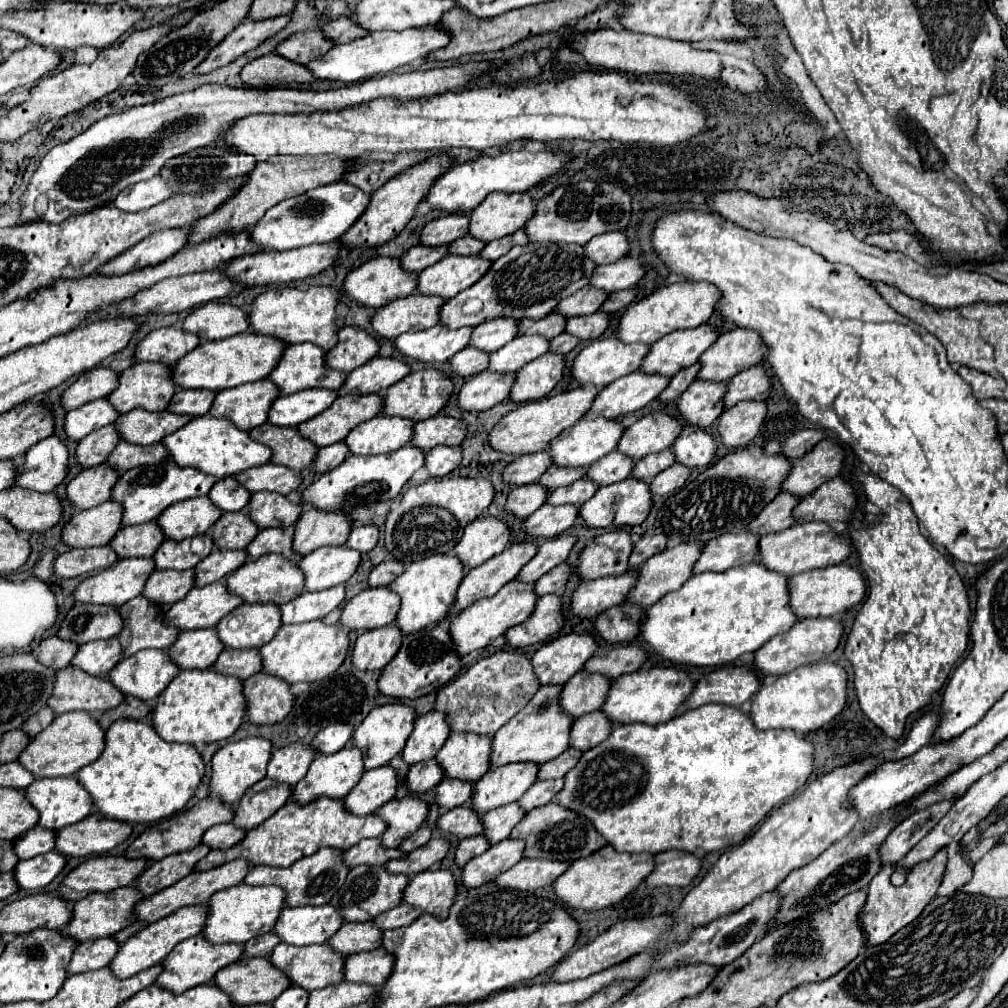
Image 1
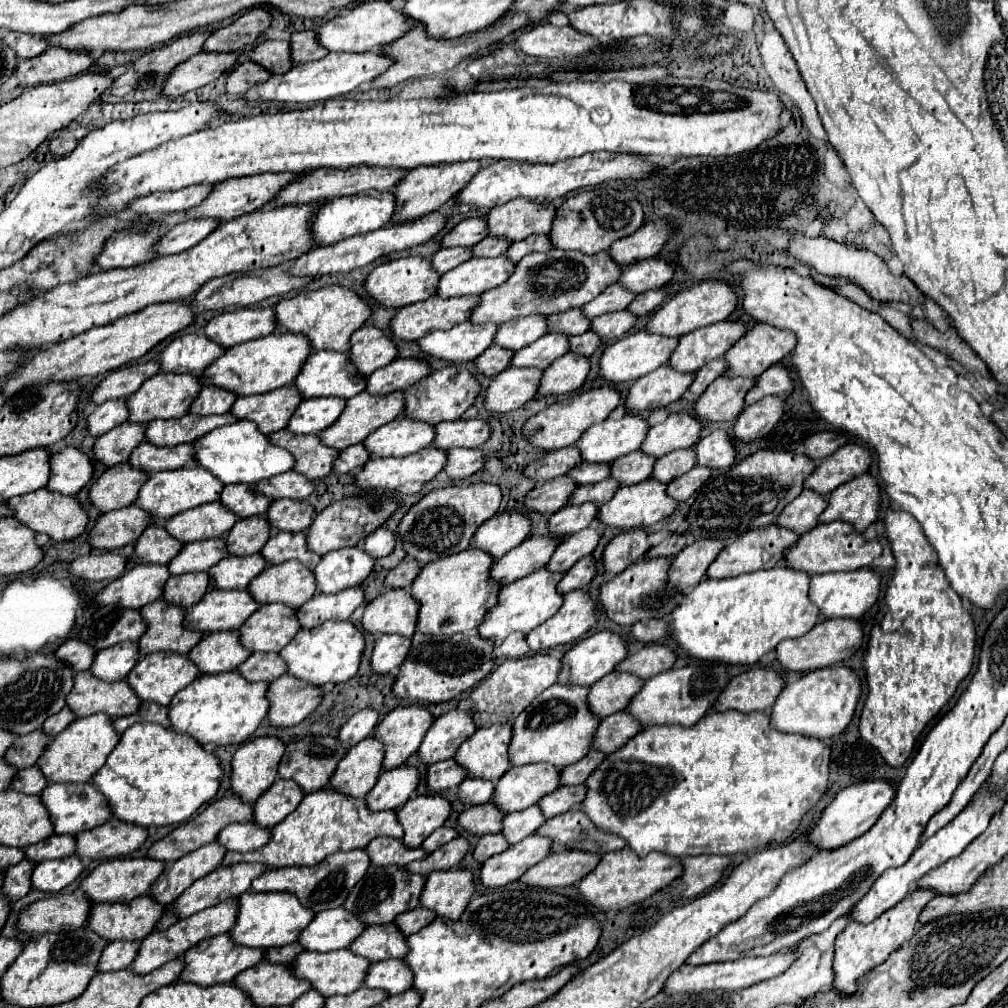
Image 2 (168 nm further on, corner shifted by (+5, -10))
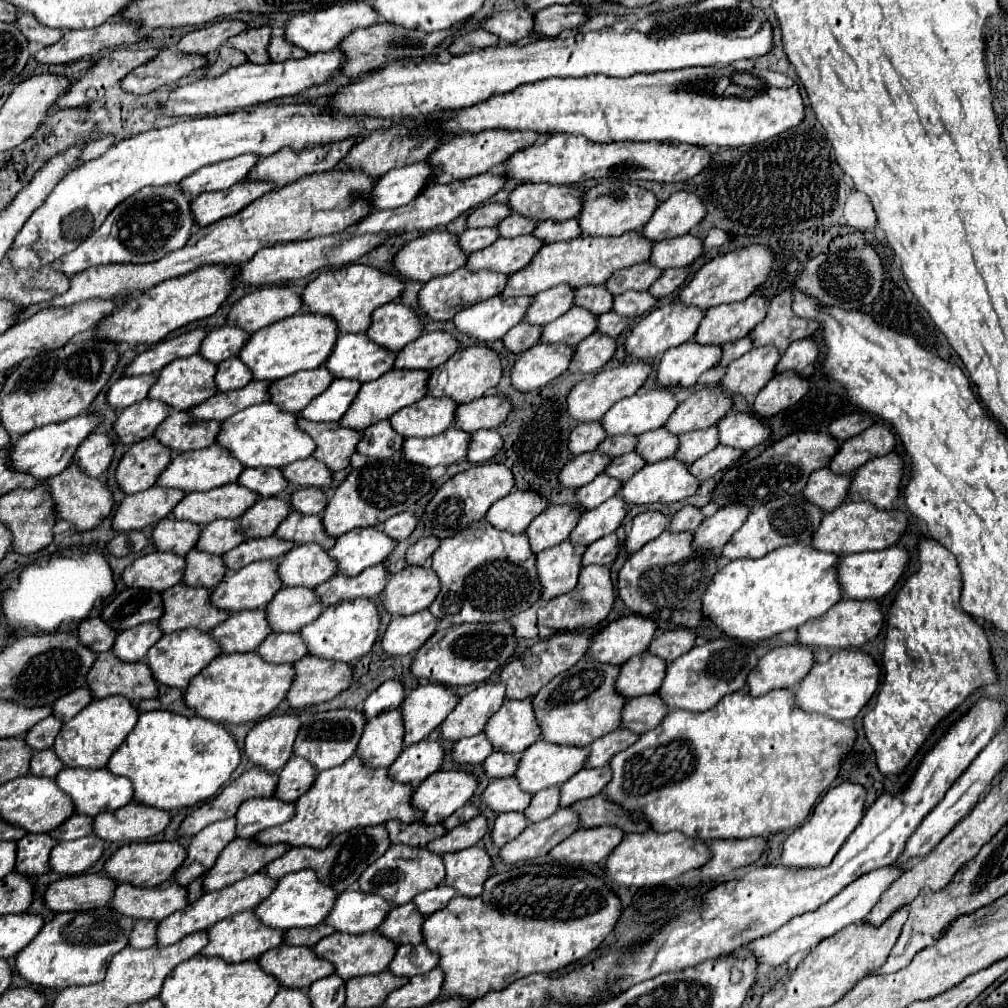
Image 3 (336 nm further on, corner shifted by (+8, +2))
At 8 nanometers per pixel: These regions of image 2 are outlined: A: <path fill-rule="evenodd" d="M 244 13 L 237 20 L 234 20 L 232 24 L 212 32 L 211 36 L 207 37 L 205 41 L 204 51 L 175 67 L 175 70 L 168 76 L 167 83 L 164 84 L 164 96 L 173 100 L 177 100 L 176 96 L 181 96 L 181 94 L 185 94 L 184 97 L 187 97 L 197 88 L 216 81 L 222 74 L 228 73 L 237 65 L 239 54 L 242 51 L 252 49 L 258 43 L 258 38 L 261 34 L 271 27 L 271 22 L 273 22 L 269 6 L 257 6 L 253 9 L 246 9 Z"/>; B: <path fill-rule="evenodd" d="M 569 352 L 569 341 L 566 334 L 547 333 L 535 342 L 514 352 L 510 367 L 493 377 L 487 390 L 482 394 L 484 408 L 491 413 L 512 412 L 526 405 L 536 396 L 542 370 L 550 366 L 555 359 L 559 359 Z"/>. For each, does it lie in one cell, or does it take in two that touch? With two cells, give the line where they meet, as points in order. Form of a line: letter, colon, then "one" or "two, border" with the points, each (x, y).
A: two, border (204, 51), (234, 50), (241, 52)
B: two, border (510, 367), (536, 367), (541, 371)

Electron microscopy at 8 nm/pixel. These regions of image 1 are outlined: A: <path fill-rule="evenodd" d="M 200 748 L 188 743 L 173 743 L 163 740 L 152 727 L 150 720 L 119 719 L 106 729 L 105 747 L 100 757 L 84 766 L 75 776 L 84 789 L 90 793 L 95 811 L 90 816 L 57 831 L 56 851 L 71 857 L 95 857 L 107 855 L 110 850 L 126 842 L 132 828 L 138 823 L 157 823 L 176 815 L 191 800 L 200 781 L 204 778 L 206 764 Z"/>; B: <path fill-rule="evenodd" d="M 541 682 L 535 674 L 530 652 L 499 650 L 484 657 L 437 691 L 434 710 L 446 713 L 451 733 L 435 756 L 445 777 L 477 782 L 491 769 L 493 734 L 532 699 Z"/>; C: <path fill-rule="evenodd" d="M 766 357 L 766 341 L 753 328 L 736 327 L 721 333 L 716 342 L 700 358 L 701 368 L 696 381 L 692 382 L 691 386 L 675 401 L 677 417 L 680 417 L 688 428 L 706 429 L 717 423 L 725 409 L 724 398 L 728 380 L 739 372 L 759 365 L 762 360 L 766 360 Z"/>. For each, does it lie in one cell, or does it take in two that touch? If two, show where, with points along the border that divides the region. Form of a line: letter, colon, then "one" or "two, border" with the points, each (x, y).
A: two, border (95, 811), (99, 811), (106, 817), (127, 821), (133, 825)
B: two, border (451, 732), (474, 731), (476, 733), (489, 733), (492, 735)
C: two, border (697, 379), (710, 379), (726, 383)

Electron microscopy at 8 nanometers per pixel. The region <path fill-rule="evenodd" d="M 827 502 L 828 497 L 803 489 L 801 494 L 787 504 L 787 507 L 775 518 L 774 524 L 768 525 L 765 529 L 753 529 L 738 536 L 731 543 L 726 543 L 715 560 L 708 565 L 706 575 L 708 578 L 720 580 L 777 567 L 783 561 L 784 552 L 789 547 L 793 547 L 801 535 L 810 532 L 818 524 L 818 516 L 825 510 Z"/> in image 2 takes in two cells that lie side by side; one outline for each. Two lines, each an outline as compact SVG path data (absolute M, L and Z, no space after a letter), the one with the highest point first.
M803 489L775 518L775 525L790 529L799 536L810 532L818 524L818 516L825 510L828 497Z
M770 524L765 529L753 529L750 532L743 533L731 543L726 543L715 560L708 565L706 575L708 578L720 580L723 578L732 578L756 570L768 570L777 567L783 561L784 552L793 547L793 544L799 539L799 535L790 529L780 528L780 526Z

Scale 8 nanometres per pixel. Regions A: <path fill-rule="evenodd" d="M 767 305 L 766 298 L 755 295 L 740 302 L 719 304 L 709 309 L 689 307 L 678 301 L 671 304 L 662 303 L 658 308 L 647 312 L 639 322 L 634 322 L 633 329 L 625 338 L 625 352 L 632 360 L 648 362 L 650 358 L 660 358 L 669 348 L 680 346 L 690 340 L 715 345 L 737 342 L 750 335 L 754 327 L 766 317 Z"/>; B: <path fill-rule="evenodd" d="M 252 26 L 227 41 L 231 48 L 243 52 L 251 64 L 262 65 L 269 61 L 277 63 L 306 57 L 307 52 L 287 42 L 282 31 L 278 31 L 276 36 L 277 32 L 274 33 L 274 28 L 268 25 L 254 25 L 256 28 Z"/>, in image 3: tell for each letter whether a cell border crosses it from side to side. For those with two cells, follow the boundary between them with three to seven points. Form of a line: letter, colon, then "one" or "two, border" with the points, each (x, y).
A: two, border (707, 309), (700, 320), (693, 339)
B: two, border (274, 33), (266, 47), (270, 60)

